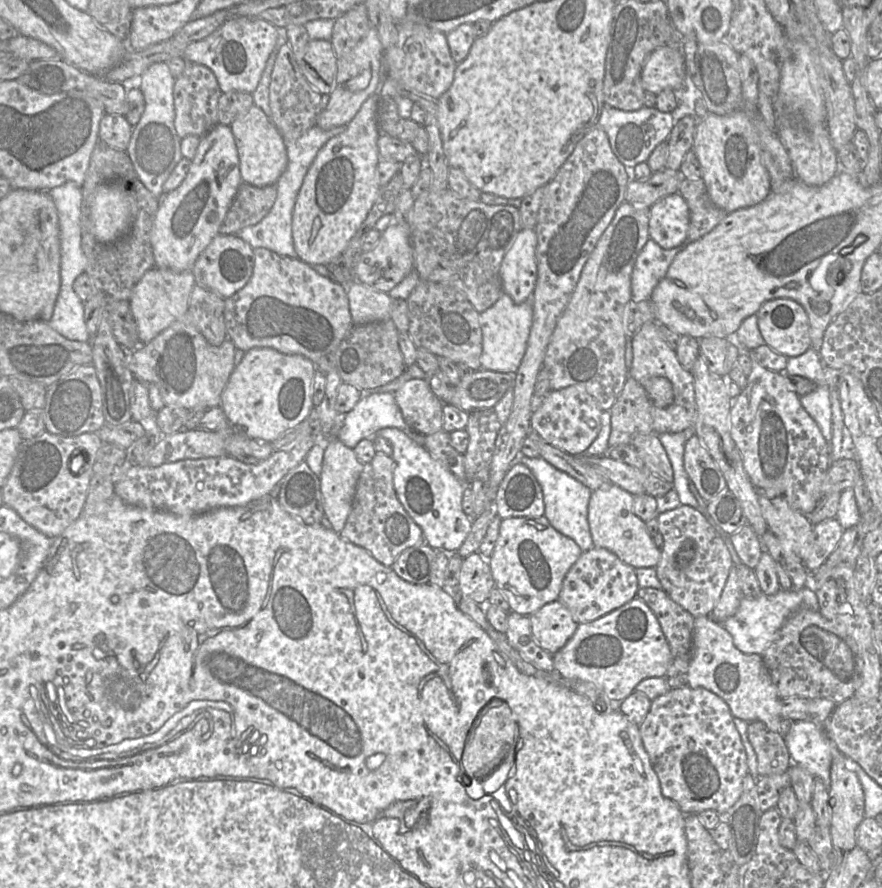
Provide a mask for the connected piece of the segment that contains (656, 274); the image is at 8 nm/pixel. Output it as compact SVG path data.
M651 238L639 253L631 275L631 300L649 300L653 290L665 278L675 256L690 242L686 241L673 249L661 248Z

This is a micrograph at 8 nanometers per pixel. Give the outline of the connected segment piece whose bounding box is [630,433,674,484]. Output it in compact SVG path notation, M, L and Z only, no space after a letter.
M638 434L631 444L643 460L647 469L666 482L673 484L673 468L658 434Z

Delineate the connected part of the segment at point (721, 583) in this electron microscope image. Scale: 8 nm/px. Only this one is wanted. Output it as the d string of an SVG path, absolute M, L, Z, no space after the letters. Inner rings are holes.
M681 504L673 510L659 513L657 520L659 532L664 539L661 557L655 567L662 589L673 601L690 612L693 617L710 616L722 594L729 571L734 565L724 540L698 509L688 505Z

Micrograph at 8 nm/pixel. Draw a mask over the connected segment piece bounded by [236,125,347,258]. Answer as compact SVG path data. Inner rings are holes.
M317 125L312 126L296 140L283 138L288 157L287 168L279 177L277 185L277 197L269 213L257 224L247 226L236 233L241 239L247 242L253 249L266 248L280 256L298 258L294 249L292 238L292 215L294 205L302 186L304 177L314 161L318 151L333 137L343 133L347 125L323 130Z

